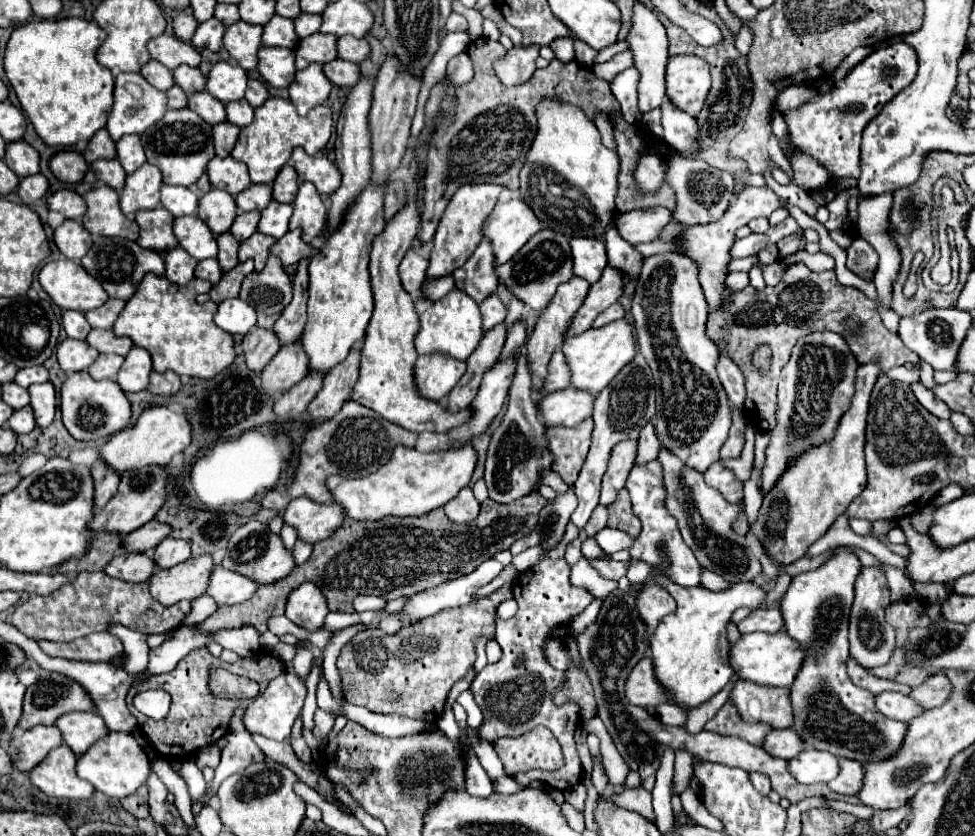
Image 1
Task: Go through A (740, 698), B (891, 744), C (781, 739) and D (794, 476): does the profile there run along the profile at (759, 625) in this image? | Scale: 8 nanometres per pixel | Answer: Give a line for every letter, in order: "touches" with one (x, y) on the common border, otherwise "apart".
A: apart
B: touches (782, 618)
C: apart
D: apart

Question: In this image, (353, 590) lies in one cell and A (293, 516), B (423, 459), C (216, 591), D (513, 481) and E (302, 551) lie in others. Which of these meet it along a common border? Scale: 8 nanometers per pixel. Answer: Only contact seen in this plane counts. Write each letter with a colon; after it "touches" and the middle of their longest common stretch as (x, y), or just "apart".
A: touches (330, 534)
B: touches (392, 515)
C: touches (241, 601)
D: touches (510, 501)
E: touches (307, 559)

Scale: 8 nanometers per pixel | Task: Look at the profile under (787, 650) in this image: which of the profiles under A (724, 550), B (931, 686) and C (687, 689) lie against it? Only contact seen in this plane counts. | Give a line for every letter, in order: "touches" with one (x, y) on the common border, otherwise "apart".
A: apart
B: apart
C: touches (728, 662)

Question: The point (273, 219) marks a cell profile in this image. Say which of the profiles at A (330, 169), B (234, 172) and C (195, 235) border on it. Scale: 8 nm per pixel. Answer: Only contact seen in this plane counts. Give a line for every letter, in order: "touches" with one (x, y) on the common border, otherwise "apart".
A: apart
B: apart
C: apart

